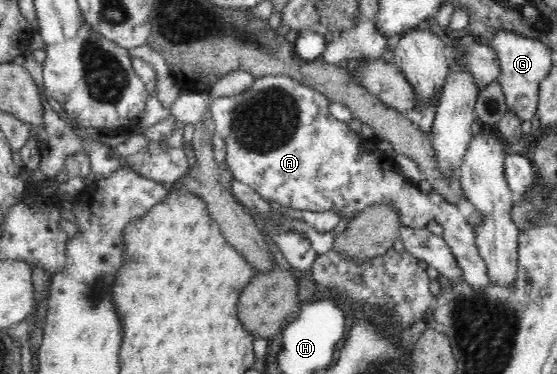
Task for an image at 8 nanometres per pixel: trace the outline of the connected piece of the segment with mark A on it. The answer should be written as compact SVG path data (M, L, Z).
M269 75L256 78L255 84L235 96L211 98L208 112L215 123L216 132L223 137L227 152L225 166L234 179L249 185L259 197L279 203L281 207L317 214L337 212L340 219L352 220L371 206L391 206L399 215L401 227L423 228L429 220L436 220L444 228L444 241L449 245L453 257L461 267L462 278L473 288L485 288L489 284L488 268L479 254L473 227L457 206L450 204L444 196L434 192L425 194L411 184L396 169L395 161L379 149L379 140L355 134L346 122L337 120L329 112L330 100L321 91L297 82L287 76Z

